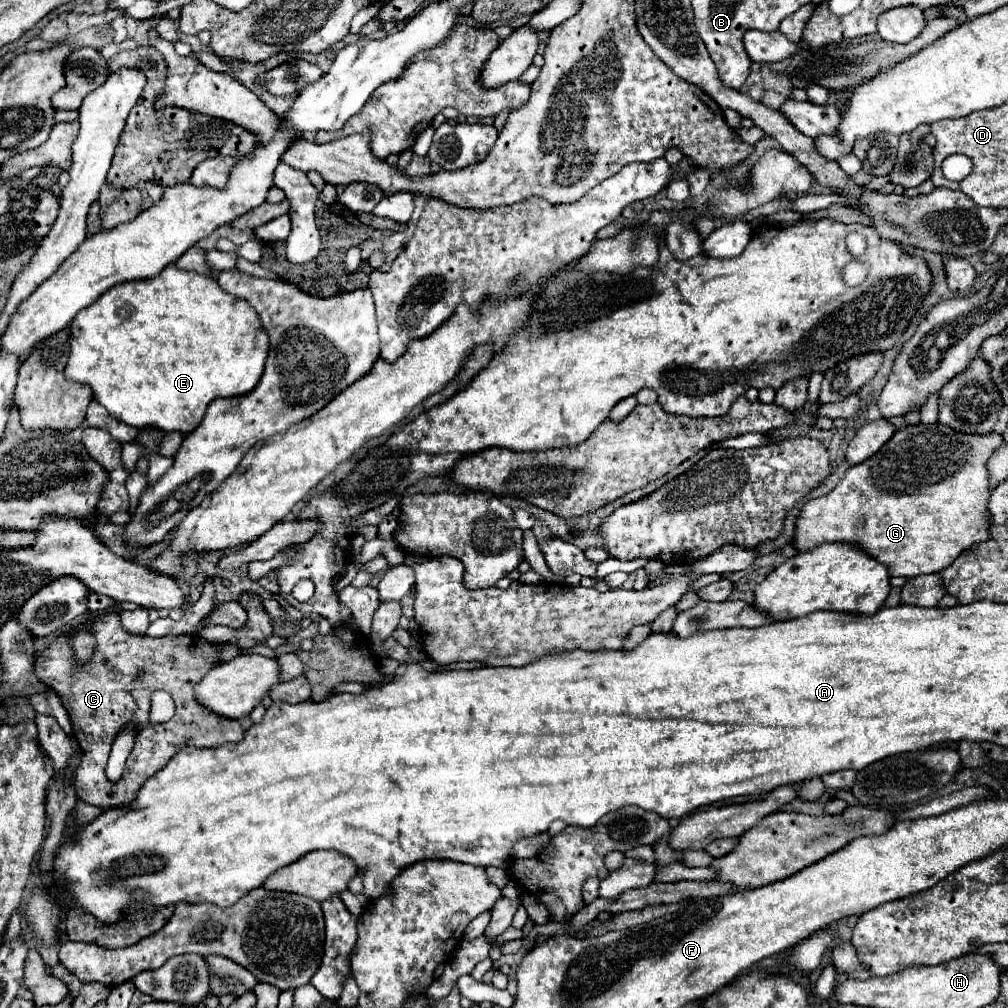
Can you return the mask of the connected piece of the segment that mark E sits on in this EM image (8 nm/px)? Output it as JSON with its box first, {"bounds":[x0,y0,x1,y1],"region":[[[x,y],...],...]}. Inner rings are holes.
{"bounds":[64,265,268,433],"region":[[[168,265],[164,267],[164,271],[152,279],[138,279],[138,281],[124,281],[118,283],[114,287],[110,287],[96,303],[92,303],[90,307],[86,307],[84,311],[80,311],[74,321],[70,323],[70,355],[68,355],[68,363],[64,367],[64,377],[80,383],[80,385],[88,385],[92,389],[94,401],[100,403],[102,407],[106,407],[106,411],[120,423],[126,423],[130,427],[156,427],[156,429],[164,429],[164,431],[180,431],[180,433],[190,433],[204,417],[204,411],[208,407],[208,403],[216,397],[236,397],[236,395],[244,395],[248,391],[252,391],[264,371],[264,359],[268,353],[268,333],[264,331],[256,311],[252,311],[252,307],[248,303],[244,303],[244,299],[236,299],[234,295],[228,295],[214,279],[206,279],[202,275],[198,275],[196,271],[184,271],[178,269],[176,265]]]}

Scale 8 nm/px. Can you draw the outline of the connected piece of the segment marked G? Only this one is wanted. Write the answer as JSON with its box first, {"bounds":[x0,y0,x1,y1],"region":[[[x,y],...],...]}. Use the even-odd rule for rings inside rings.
{"bounds":[796,423,1000,577],"region":[[[918,423],[898,429],[876,455],[850,467],[828,495],[804,503],[796,521],[796,549],[808,551],[828,541],[854,541],[876,561],[884,563],[892,577],[940,573],[972,543],[990,539],[988,459],[1000,443],[1000,433],[972,435],[942,423]]]}

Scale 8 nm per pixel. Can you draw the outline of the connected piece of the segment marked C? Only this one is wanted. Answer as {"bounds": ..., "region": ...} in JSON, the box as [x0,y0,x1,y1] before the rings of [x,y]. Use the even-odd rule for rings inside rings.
{"bounds":[36,613,244,809],"region":[[[86,613],[80,623],[72,629],[70,635],[58,635],[56,641],[44,649],[38,659],[36,659],[36,677],[50,687],[62,701],[64,709],[70,715],[72,727],[74,727],[74,737],[78,745],[82,743],[82,763],[74,773],[74,787],[78,793],[80,801],[86,801],[90,805],[96,805],[100,809],[110,809],[118,807],[122,803],[130,803],[142,783],[152,777],[156,771],[160,771],[182,747],[220,747],[224,743],[238,743],[240,737],[244,737],[244,729],[238,725],[238,721],[232,719],[220,719],[218,715],[212,715],[212,711],[200,711],[194,701],[194,685],[212,669],[220,663],[218,647],[200,639],[198,635],[168,635],[168,637],[148,637],[148,635],[134,635],[128,633],[122,623],[118,613]],[[76,631],[88,631],[94,637],[94,655],[88,661],[78,661],[76,653],[72,649],[72,635]],[[154,691],[166,691],[172,695],[176,703],[176,715],[166,721],[166,723],[152,723],[148,719],[150,713],[150,697]],[[126,723],[134,723],[140,729],[140,735],[134,743],[134,749],[126,761],[126,771],[118,781],[110,781],[106,777],[106,763],[110,755],[110,747],[114,741],[114,735],[118,729]]]}

